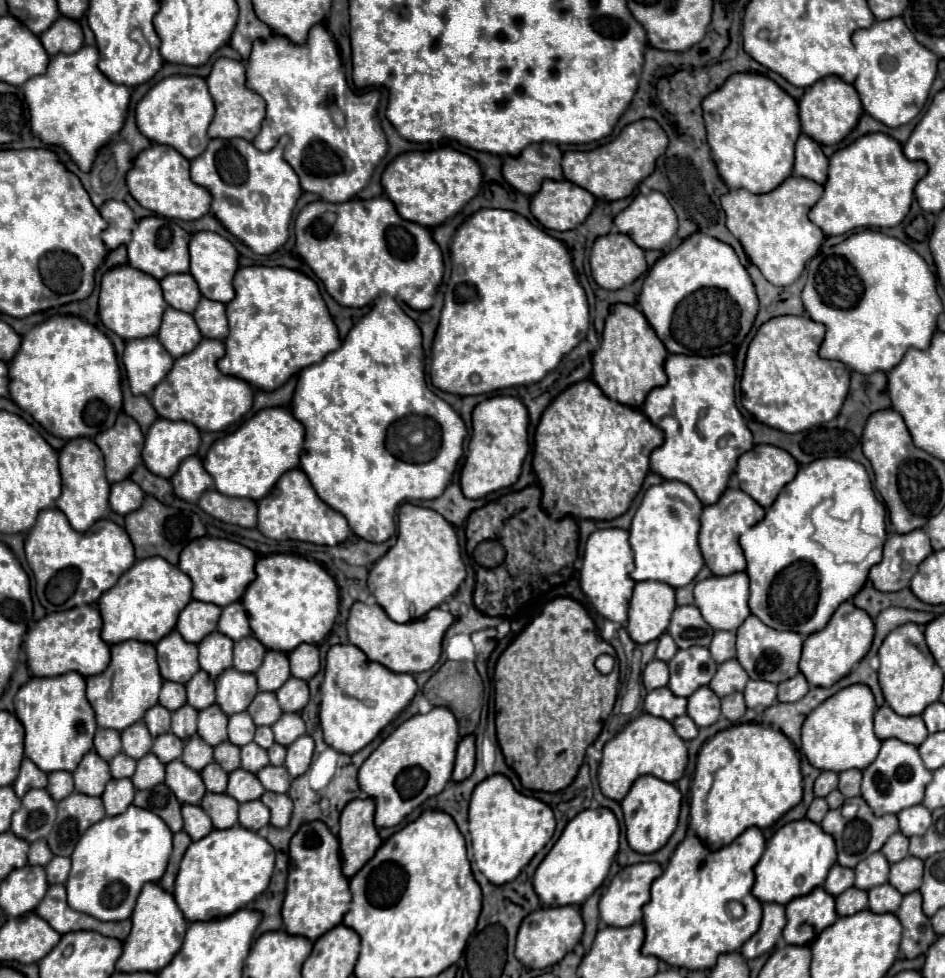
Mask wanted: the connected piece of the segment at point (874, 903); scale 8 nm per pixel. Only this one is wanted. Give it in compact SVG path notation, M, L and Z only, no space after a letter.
M880 884L868 890L868 898L870 898L870 910L876 914L886 914L886 912L896 912L900 908L902 902L902 894L890 886L890 884Z

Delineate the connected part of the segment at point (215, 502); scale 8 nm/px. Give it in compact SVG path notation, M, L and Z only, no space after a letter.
M210 490L202 494L198 506L220 522L236 524L242 528L256 528L256 502L254 500L230 498L230 496L222 496L218 490Z

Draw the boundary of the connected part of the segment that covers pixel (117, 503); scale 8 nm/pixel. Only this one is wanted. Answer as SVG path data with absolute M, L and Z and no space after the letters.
M122 480L110 488L110 508L116 514L126 516L138 510L142 506L142 500L144 500L142 488L132 480Z

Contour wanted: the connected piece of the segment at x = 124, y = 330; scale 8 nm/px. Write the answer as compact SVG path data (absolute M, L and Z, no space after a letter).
M128 264L116 266L102 276L98 316L102 324L108 330L116 332L122 340L134 340L134 338L146 338L146 336L158 334L166 306L168 304L162 298L158 280L154 280L152 276L146 276L144 272L138 272L136 268L130 268Z

